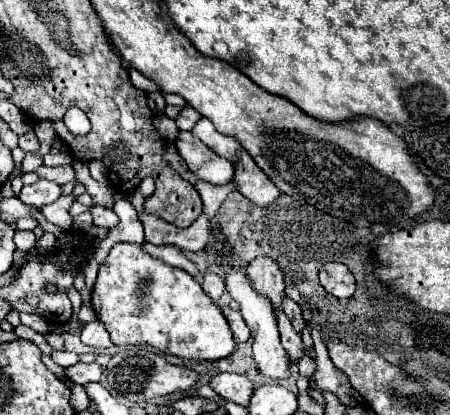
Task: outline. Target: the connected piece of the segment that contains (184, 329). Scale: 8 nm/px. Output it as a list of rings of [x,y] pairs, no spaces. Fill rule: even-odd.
[[[118,243],[110,249],[108,257],[100,265],[98,279],[92,291],[92,307],[98,319],[106,325],[112,343],[118,347],[128,345],[152,345],[166,355],[176,355],[188,361],[216,361],[226,359],[234,353],[236,343],[228,327],[226,317],[218,305],[202,291],[200,283],[182,269],[170,267],[142,251],[140,245]]]

